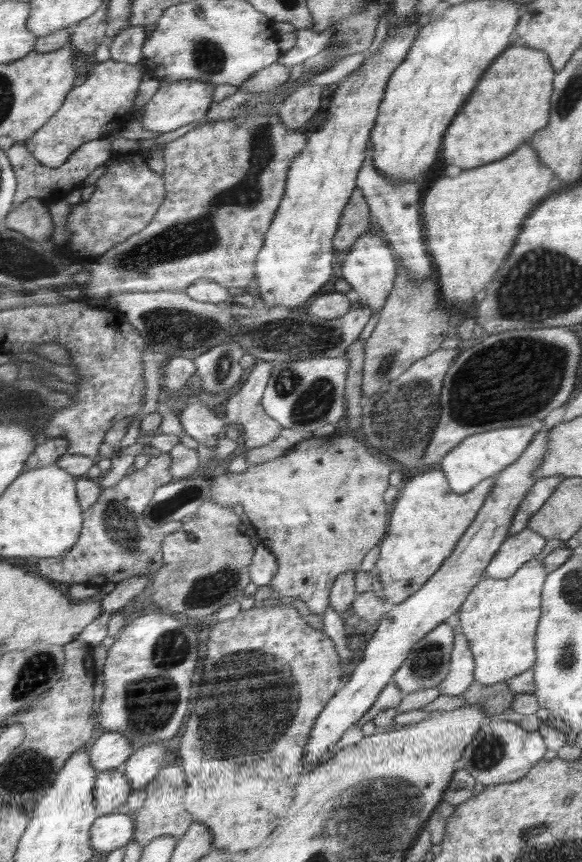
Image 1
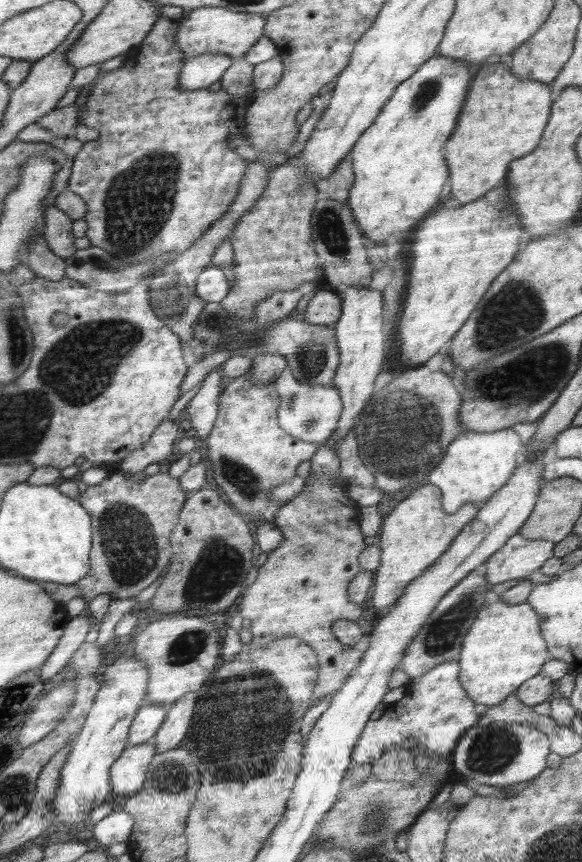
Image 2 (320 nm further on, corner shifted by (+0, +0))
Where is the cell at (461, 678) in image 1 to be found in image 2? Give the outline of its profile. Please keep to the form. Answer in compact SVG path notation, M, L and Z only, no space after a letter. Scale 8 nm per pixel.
M448 661L434 666L422 676L410 679L411 686L408 693L398 703L388 706L378 720L369 721L361 734L357 746L353 750L355 766L360 764L373 764L386 750L399 746L412 752L413 746L433 752L433 758L428 759L425 754L414 754L413 760L416 768L429 770L429 761L439 756L452 761L458 741L480 718L480 708L474 703L473 698L462 688L459 679L459 662Z

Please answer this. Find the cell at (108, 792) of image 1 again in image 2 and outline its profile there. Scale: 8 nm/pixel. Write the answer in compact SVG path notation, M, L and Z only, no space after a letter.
M150 740L127 747L110 769L110 782L117 800L138 792L145 783L145 774L156 754L155 742Z

